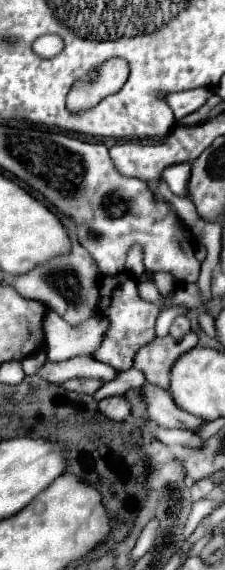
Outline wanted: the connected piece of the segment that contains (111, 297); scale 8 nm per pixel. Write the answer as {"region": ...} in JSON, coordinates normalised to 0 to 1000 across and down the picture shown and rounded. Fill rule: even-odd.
{"region":[[[524,479],[524,482],[462,482],[453,486],[453,504],[444,504],[444,549],[462,556],[480,556],[489,574],[462,584],[462,595],[444,602],[444,609],[409,619],[418,630],[498,640],[516,651],[569,651],[596,640],[596,623],[658,605],[693,588],[684,588],[684,563],[711,549],[711,539],[764,521],[738,518],[720,521],[720,528],[702,532],[631,532],[631,521],[613,518],[613,504],[604,504],[604,489],[578,479]],[[462,521],[480,521],[480,535],[453,535]]]}

